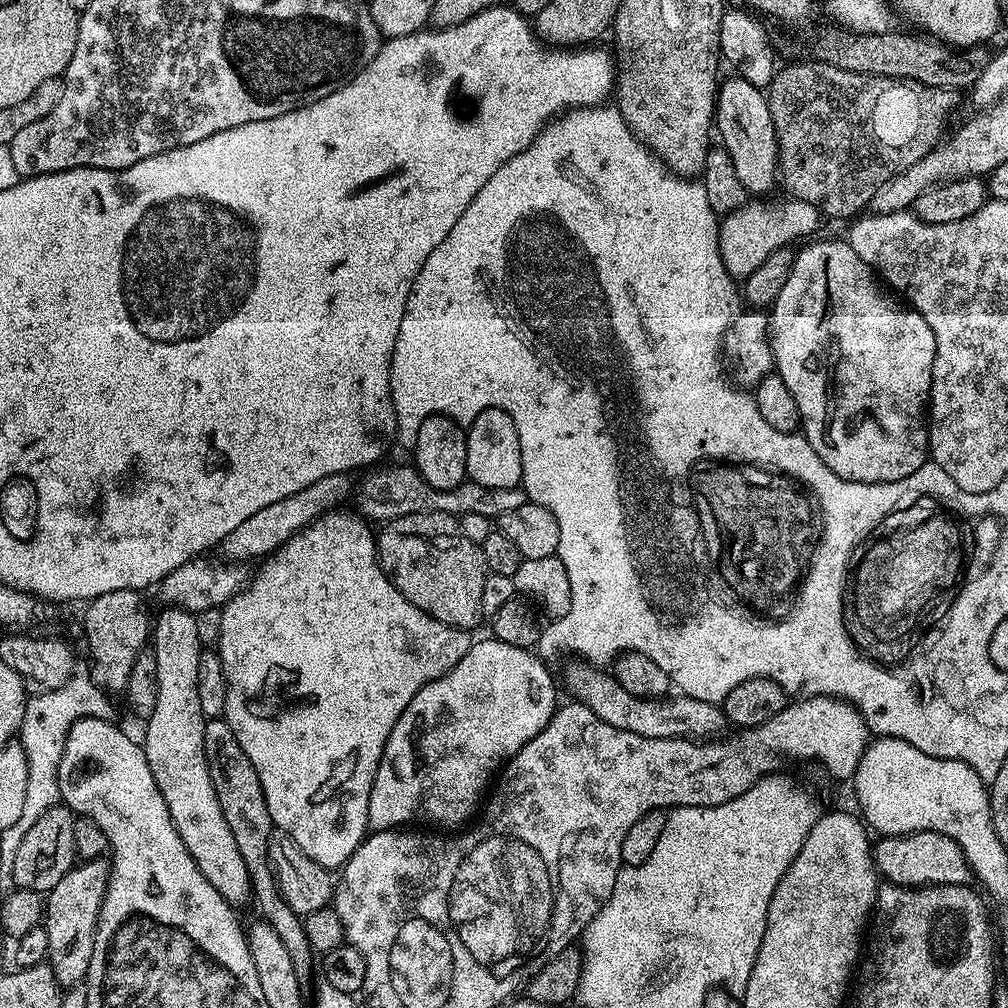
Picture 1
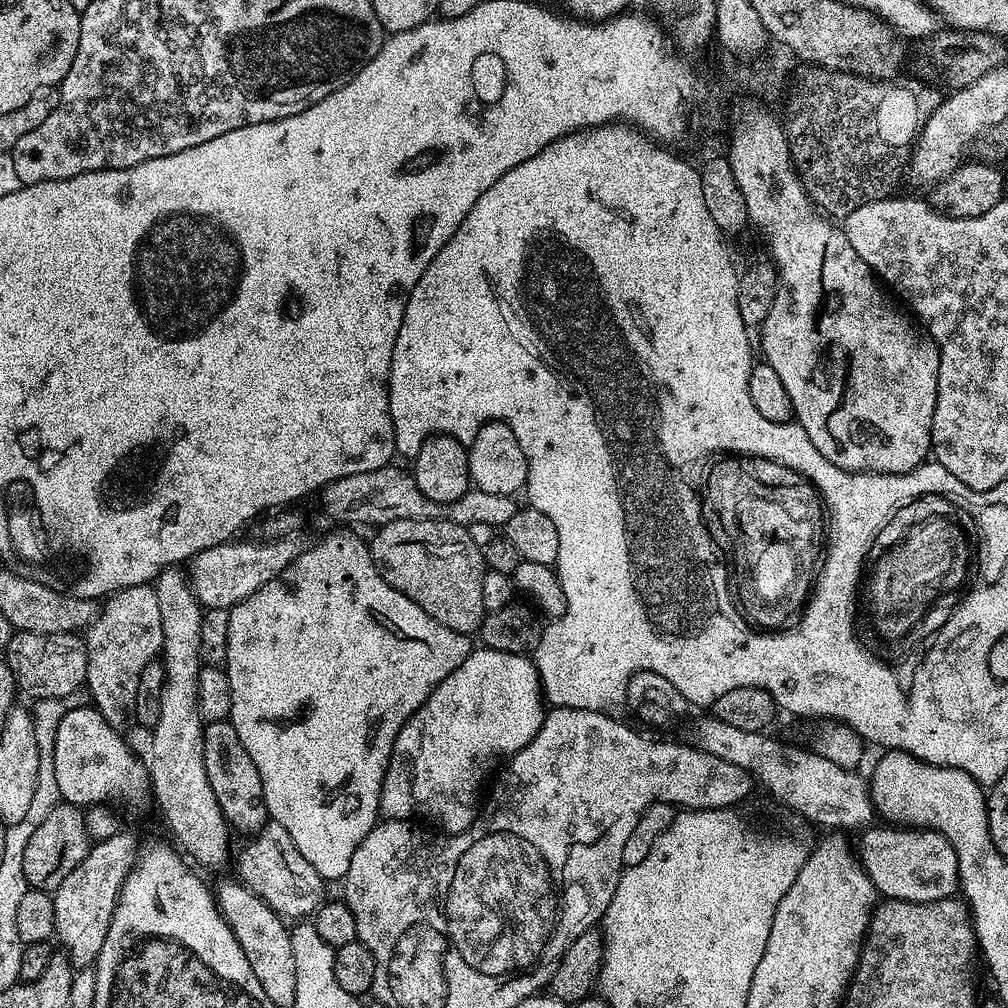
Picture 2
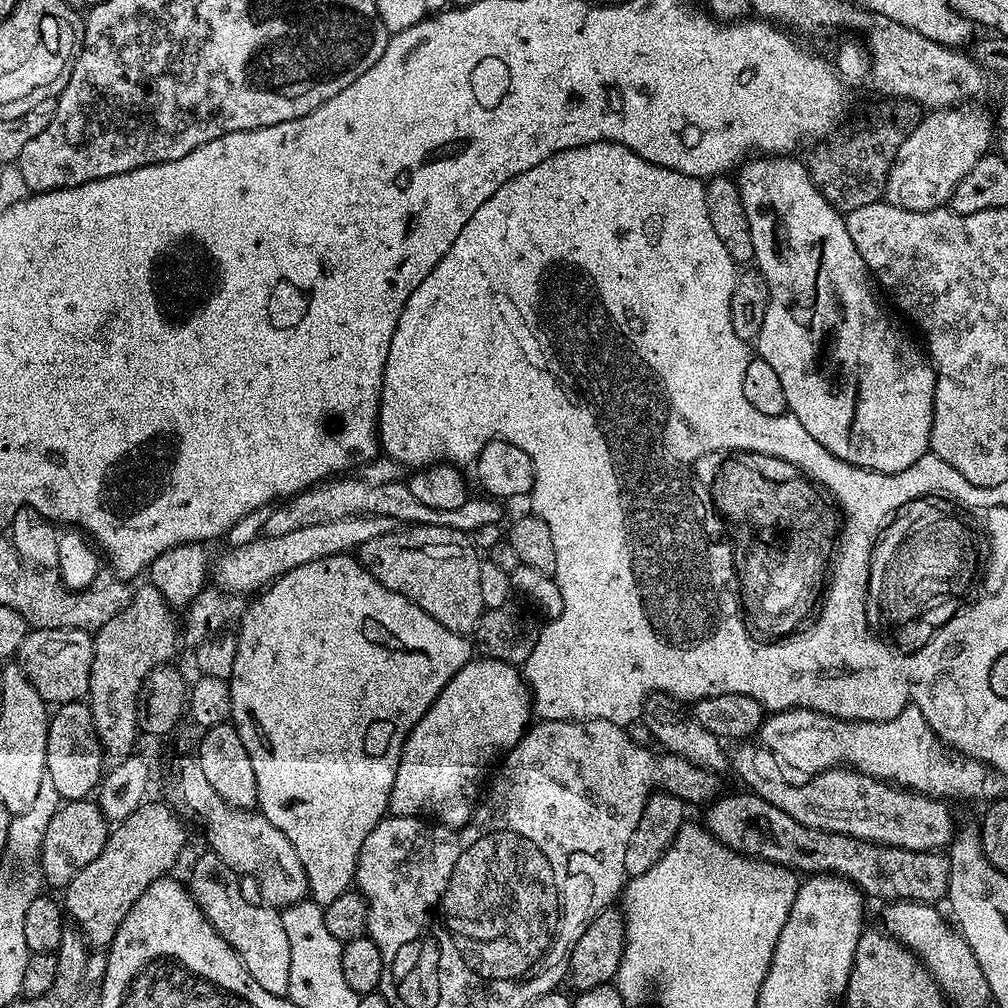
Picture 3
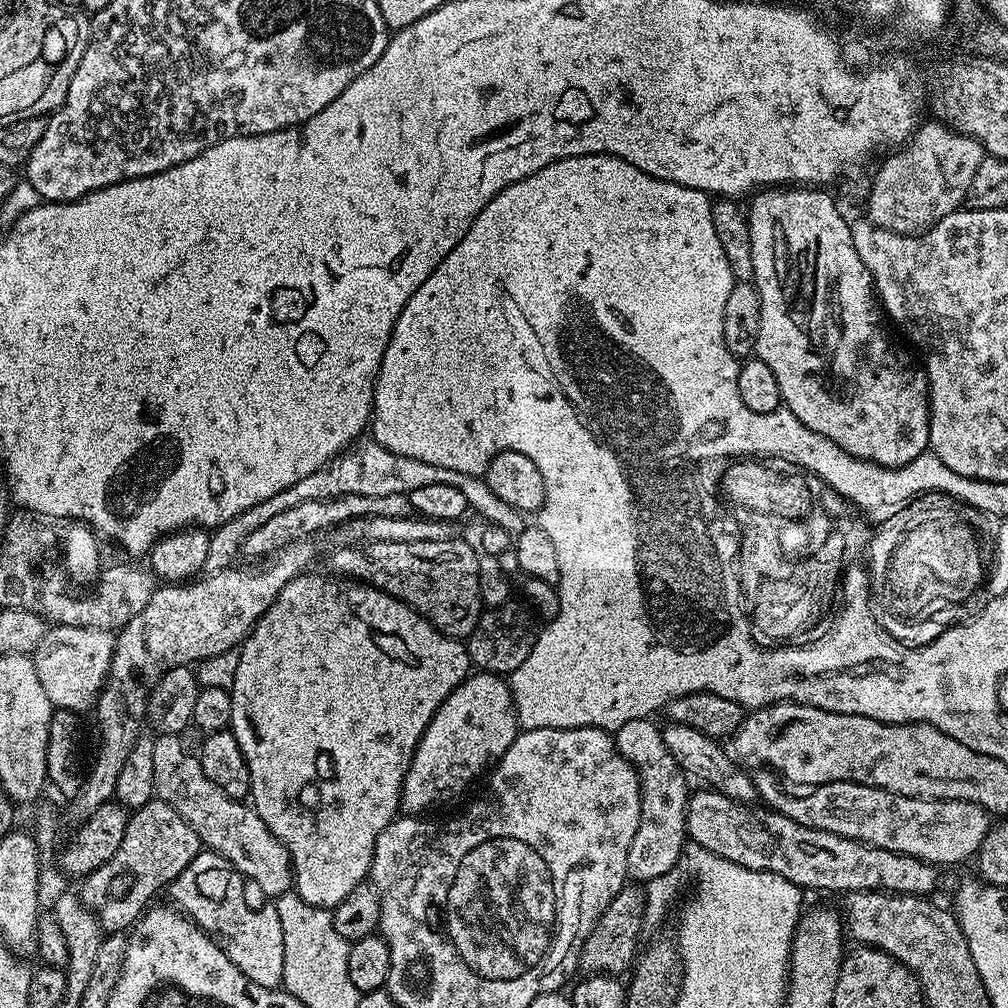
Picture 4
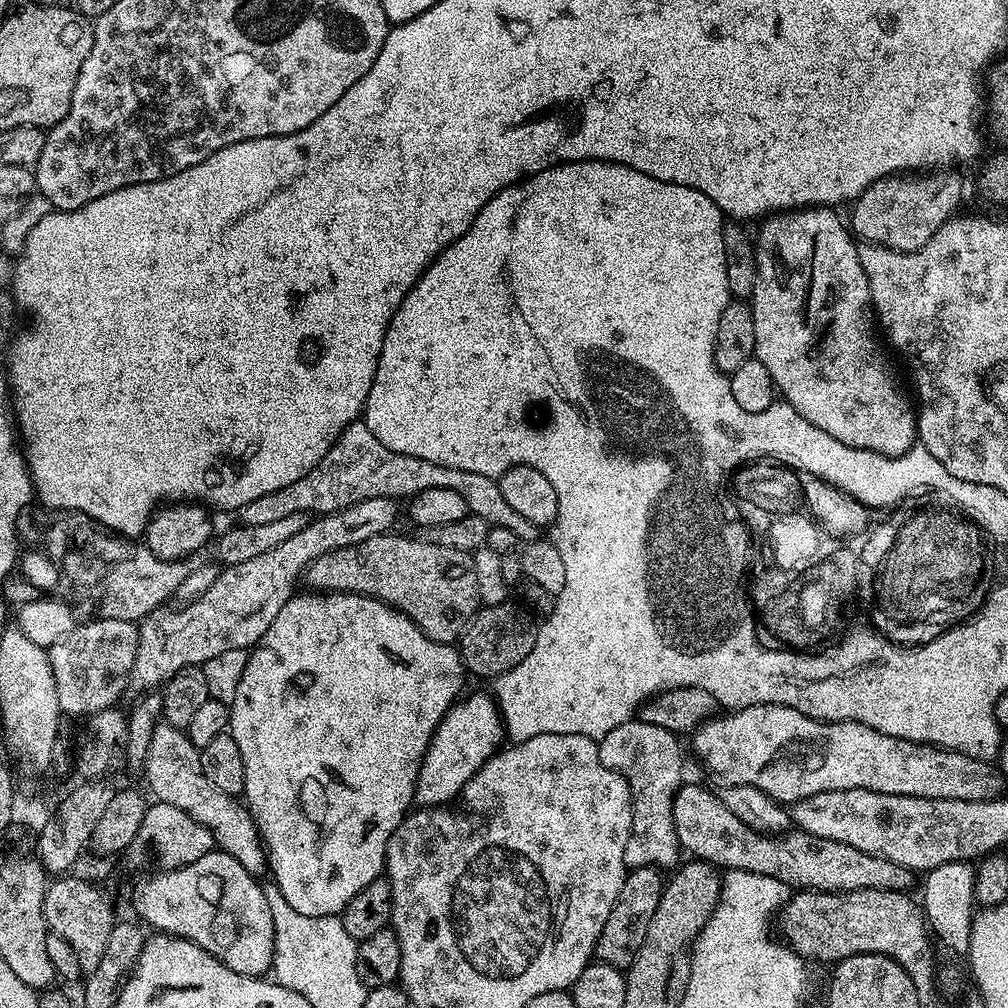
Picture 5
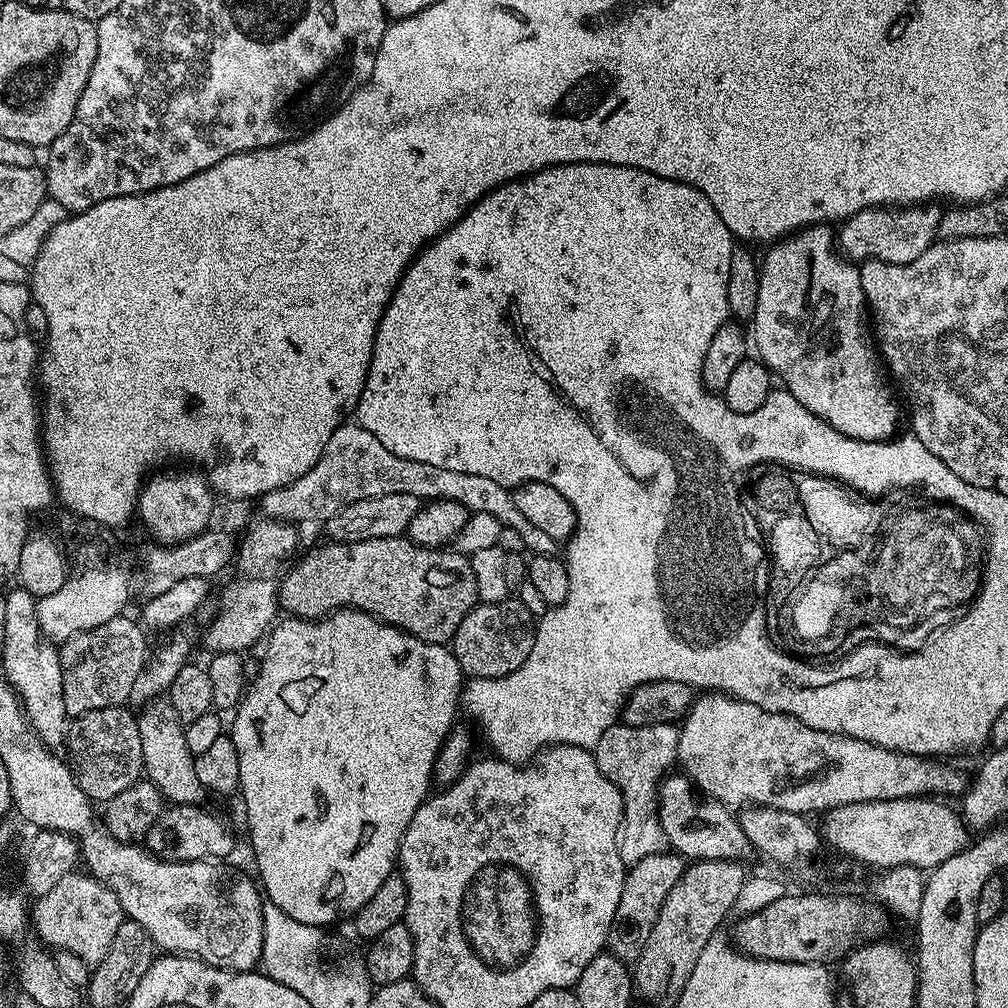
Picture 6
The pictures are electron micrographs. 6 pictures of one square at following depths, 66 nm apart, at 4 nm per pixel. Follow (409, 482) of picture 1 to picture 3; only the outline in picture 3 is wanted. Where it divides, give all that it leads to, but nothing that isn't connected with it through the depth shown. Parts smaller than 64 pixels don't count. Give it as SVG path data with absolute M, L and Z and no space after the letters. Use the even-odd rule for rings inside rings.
M352 478L329 479L327 482L321 482L314 488L298 492L295 496L277 503L269 511L262 529L263 535L281 536L290 534L292 530L302 530L304 526L322 526L322 522L338 522L338 518L354 518L355 516L385 516L394 518L404 526L429 524L453 528L465 534L478 530L478 526L490 526L503 521L504 512L499 508L501 505L492 498L483 498L484 500L470 498L462 502L458 510L433 510L431 506L418 502L418 498L410 494L407 483L399 479L385 484L371 484L363 478L348 479Z

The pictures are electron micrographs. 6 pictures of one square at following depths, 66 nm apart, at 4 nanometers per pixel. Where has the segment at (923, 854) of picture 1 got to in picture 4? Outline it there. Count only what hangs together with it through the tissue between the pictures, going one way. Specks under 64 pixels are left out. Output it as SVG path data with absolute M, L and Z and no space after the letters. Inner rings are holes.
M700 790L704 792L693 791L688 798L688 809L686 810L685 826L687 828L687 839L698 846L702 846L706 850L710 850L710 854L718 854L722 858L728 860L729 865L738 867L740 870L747 870L749 873L752 872L772 872L773 877L789 880L792 884L797 884L801 890L809 890L808 888L817 888L820 892L841 892L841 894L847 894L849 892L894 892L898 896L923 896L927 897L928 892L932 892L936 888L936 883L939 882L940 876L938 873L937 865L927 864L922 862L918 858L910 858L906 854L898 854L897 852L891 852L890 850L882 850L881 848L875 848L869 844L863 844L857 840L851 840L846 838L842 834L830 834L830 830L814 830L810 826L802 826L802 822L794 822L794 818L786 818L780 812L773 812L771 808L767 806L759 806L755 803L751 804L740 804L736 800L726 798L726 794L713 790Z

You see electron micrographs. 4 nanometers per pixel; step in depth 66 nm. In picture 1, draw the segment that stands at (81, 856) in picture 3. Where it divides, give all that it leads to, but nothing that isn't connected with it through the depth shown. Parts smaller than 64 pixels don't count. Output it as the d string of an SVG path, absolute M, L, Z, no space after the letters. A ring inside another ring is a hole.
M57 806L46 810L34 826L22 838L22 846L10 861L13 885L16 888L29 888L35 892L46 894L68 873L77 863L78 855L75 846L75 824L77 817L71 808Z

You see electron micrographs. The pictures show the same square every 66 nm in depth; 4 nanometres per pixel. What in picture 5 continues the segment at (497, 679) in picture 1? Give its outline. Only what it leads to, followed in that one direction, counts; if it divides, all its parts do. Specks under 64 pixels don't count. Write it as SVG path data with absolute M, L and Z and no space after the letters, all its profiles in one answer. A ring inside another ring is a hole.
M480 692L467 696L457 699L432 735L416 779L415 803L420 808L451 805L463 793L466 782L470 782L476 771L491 756L501 751L505 743L504 719L500 717L500 707L496 705L495 699L488 694L483 696Z

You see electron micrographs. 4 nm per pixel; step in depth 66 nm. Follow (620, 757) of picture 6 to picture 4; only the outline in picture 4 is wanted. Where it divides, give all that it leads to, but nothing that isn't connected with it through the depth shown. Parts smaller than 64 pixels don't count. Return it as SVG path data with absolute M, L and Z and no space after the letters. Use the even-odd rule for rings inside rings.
M648 718L626 722L626 726L617 728L614 733L616 749L631 764L635 764L636 772L640 775L638 831L630 842L627 854L627 874L629 879L636 882L647 882L673 871L679 865L687 837L685 818L690 795L690 788L687 786L690 785L690 780L684 775L678 762L674 762L670 750L666 750L661 725L651 724L652 722Z

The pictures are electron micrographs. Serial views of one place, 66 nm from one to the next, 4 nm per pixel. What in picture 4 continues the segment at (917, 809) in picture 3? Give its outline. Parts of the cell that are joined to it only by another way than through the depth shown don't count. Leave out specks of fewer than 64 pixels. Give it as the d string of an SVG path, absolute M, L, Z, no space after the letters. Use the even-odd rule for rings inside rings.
M757 771L754 779L757 797L773 812L794 818L794 822L802 822L802 826L830 830L830 834L842 834L851 840L906 854L927 864L943 866L971 861L990 827L990 814L985 808L961 800L903 796L874 786L862 786L858 782L817 784L805 791L808 792L805 796L791 796L787 792L789 789L771 771Z

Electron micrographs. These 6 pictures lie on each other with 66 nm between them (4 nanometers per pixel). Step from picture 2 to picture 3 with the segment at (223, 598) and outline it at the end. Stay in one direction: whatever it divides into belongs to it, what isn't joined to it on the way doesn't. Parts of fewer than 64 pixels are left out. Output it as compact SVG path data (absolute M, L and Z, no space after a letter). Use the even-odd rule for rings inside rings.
M355 516L338 518L338 522L322 522L322 526L304 526L302 530L292 530L281 536L264 536L246 546L228 548L220 557L215 557L210 568L210 580L219 591L259 593L282 574L298 566L306 566L327 556L338 556L359 549L370 538L382 538L397 531L398 521L385 516Z

